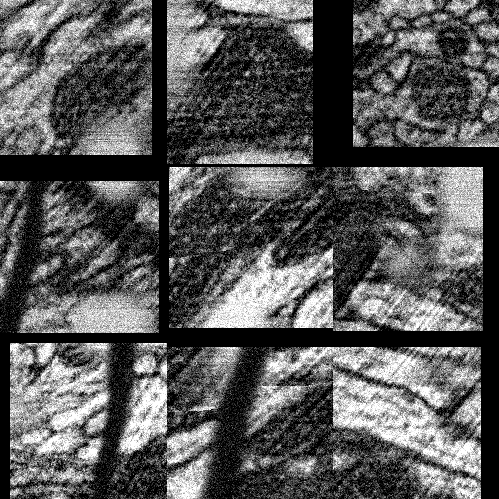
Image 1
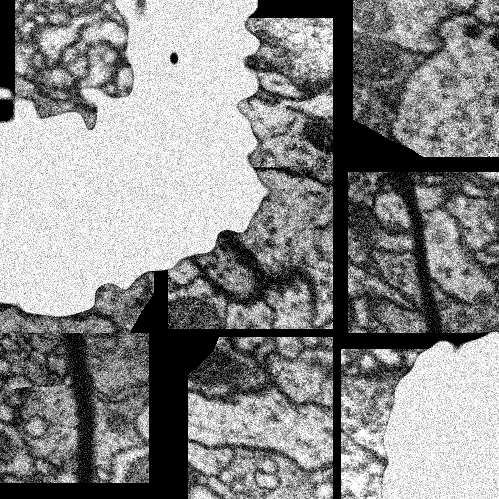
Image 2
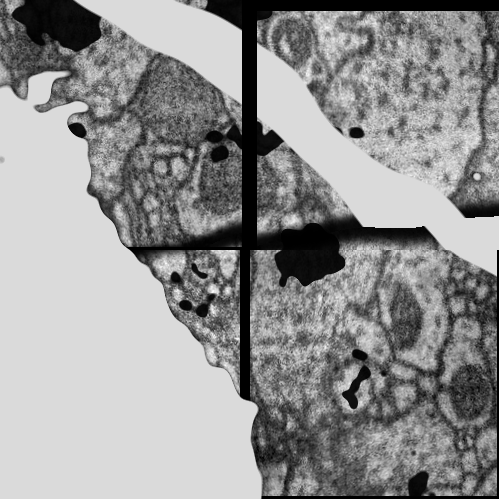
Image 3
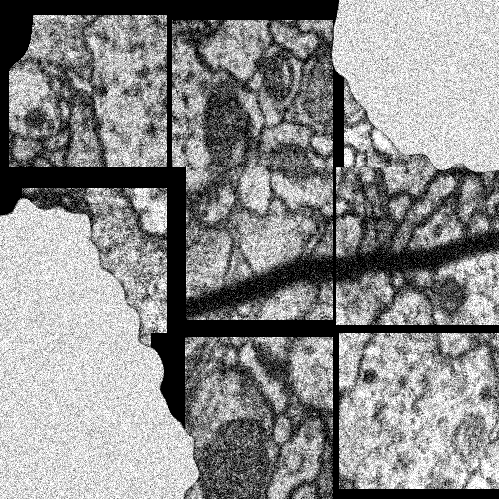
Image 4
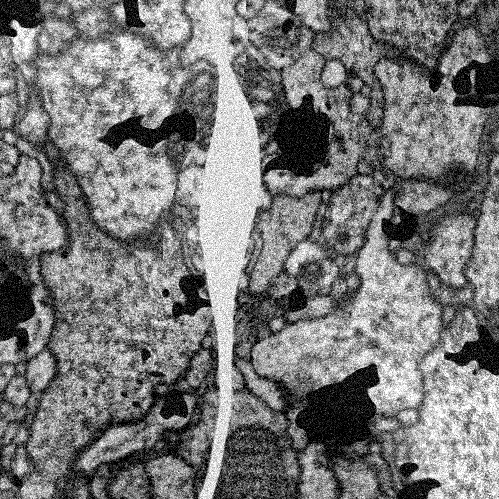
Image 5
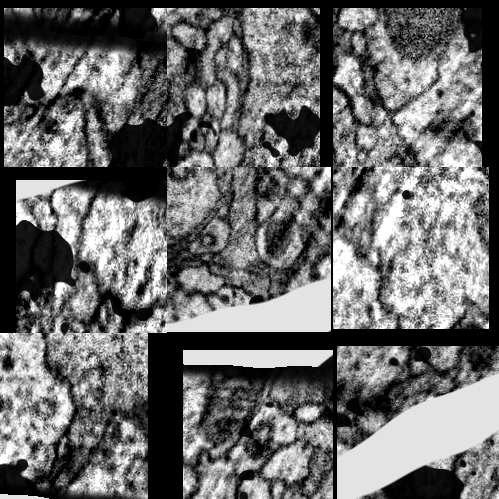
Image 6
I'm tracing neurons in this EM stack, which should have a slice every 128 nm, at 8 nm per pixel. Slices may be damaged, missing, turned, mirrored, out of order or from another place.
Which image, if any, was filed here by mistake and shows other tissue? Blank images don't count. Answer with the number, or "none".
1

